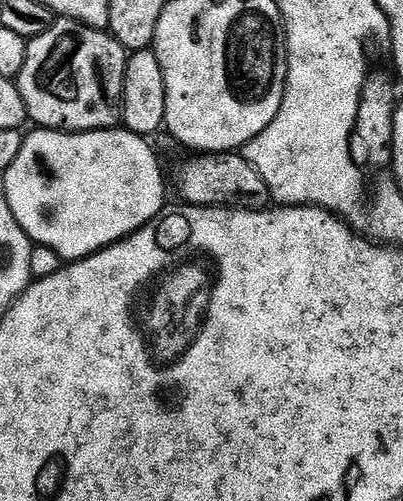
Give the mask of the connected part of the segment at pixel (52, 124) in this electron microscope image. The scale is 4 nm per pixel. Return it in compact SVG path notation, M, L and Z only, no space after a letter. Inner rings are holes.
M56 19L45 34L30 37L27 41L25 66L21 66L17 83L28 121L40 129L57 132L97 132L101 128L116 127L121 120L119 103L123 99L123 75L128 55L127 49L115 41L110 31L89 28L76 20Z

